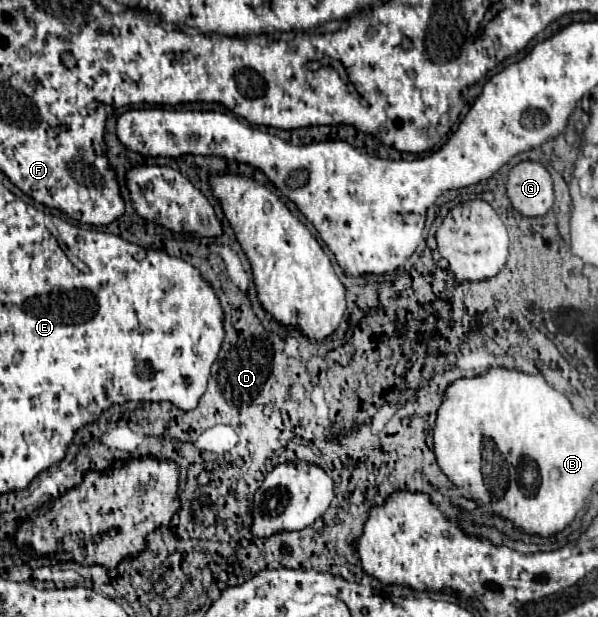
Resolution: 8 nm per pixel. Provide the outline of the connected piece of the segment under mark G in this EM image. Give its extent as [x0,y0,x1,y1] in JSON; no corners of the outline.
[507,162,555,218]

